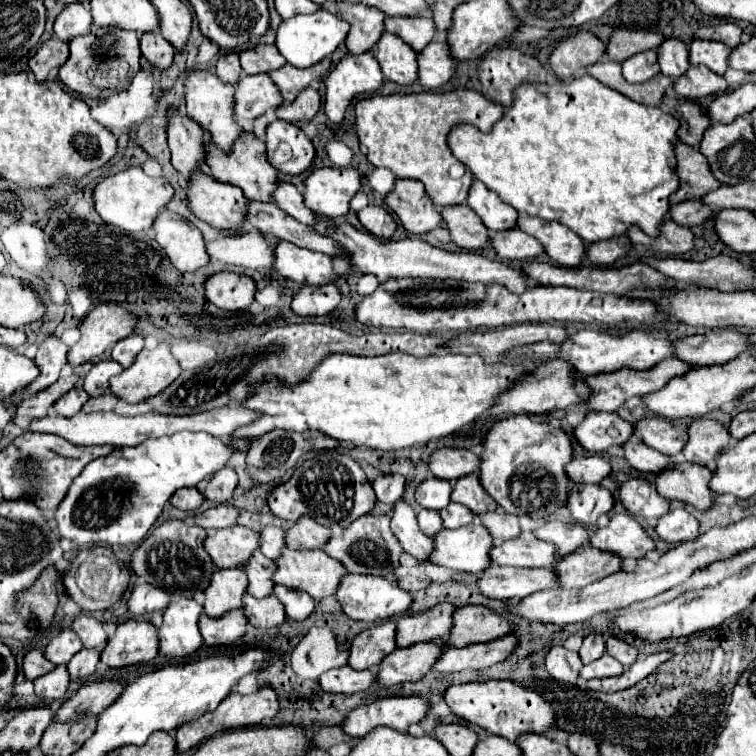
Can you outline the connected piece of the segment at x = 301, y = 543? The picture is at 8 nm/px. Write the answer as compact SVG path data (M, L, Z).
M302 517L286 531L288 549L322 549L328 543L330 529L318 525L310 517Z

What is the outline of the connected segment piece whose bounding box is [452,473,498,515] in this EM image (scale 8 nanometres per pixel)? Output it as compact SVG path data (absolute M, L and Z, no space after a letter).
M478 473L460 477L454 483L454 487L452 487L452 501L460 503L460 505L466 505L474 515L498 509L496 501L492 501L492 497L488 497L488 493L484 493Z

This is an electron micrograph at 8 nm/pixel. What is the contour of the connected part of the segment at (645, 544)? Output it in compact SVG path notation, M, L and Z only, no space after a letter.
M614 515L610 523L596 529L590 537L590 545L602 551L612 551L620 557L642 559L648 551L656 549L654 539L642 529L642 525L630 515Z

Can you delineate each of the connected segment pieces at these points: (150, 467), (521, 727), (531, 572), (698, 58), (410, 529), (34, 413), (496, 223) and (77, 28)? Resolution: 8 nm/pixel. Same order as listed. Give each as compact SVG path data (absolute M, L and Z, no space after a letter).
M190 431L148 439L136 447L116 447L110 455L94 459L58 505L54 519L60 537L72 539L78 547L140 543L174 491L196 487L208 475L224 469L234 453L236 449L228 441Z
M484 681L484 683L466 683L452 685L446 691L446 703L452 713L470 725L478 725L494 735L500 735L508 741L516 741L516 737L524 733L544 733L548 729L556 729L554 707L540 693L530 687L524 687L514 681Z
M490 565L478 581L480 591L492 599L522 599L542 589L558 587L558 573L554 569L524 569Z
M694 39L690 45L690 63L692 65L706 65L718 75L724 75L728 69L728 57L732 49L720 41L702 41Z
M398 501L392 513L392 533L402 543L404 551L418 559L418 563L428 565L428 555L432 553L432 537L426 537L416 521L416 513L406 501Z
M68 375L68 377L60 377L54 385L50 385L48 389L40 391L34 397L24 399L18 409L16 409L16 417L26 417L26 419L40 419L46 415L46 411L64 395L68 393L76 383L78 383L78 375Z
M474 181L470 187L470 197L468 205L480 215L484 225L490 231L500 231L500 229L516 229L518 221L518 211L512 209L512 205L500 201L496 193L492 193L484 183Z
M80 3L68 5L54 23L54 33L62 41L70 41L72 37L78 35L88 35L90 31L92 31L92 15Z

